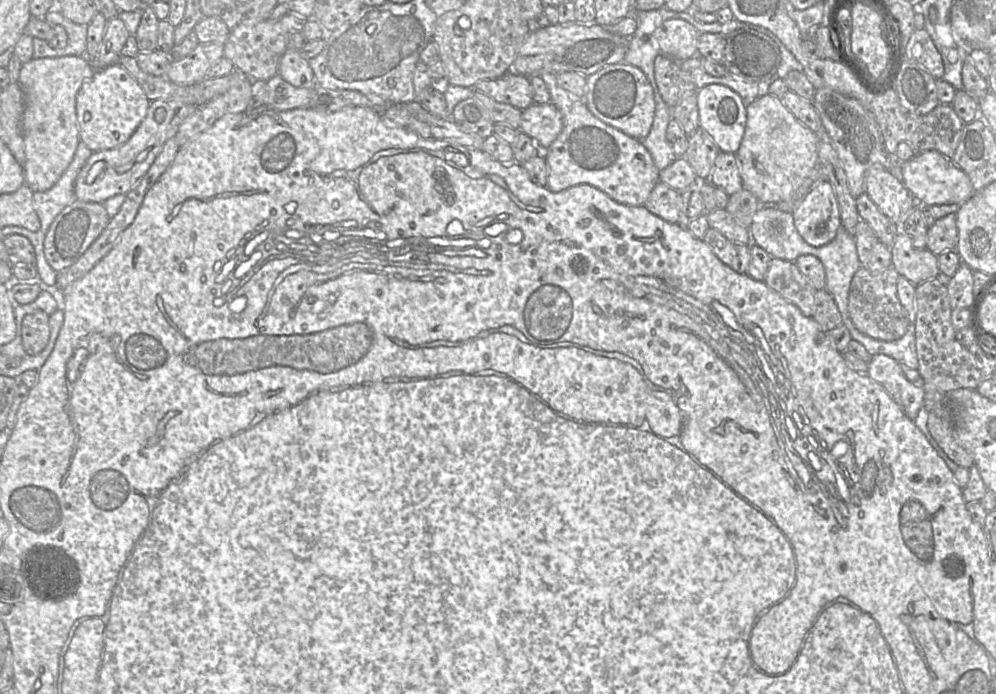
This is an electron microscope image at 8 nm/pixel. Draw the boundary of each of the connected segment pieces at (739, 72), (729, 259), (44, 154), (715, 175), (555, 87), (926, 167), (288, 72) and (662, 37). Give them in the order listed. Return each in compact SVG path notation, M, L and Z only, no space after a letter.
M759 27L736 29L724 35L725 48L722 65L732 74L753 82L770 82L777 77L777 69L781 64L779 45L781 41L771 32Z
M712 227L705 233L703 241L724 264L740 274L748 275L751 262L750 245L730 241Z
M80 56L31 59L21 66L18 84L24 94L22 132L26 160L25 184L34 192L51 189L67 170L80 142L76 95L95 68Z
M721 151L714 162L708 181L713 186L723 189L729 196L743 189L737 156Z
M544 72L541 78L547 85L553 103L562 115L563 127L560 134L543 150L547 164L547 183L552 192L588 185L613 200L631 206L642 206L660 181L660 171L650 152L638 139L626 135L597 117L587 108L584 101L572 96L557 81L557 74Z
M936 150L917 153L908 161L900 163L901 181L918 203L927 206L961 205L976 192L967 174L952 160Z
M286 50L280 60L278 74L297 88L314 89L317 86L308 60L298 50Z
M682 19L664 21L655 31L661 52L674 60L696 56L700 32Z

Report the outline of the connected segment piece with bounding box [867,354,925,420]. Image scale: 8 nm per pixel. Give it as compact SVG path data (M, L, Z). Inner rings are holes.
M885 354L872 355L867 374L885 388L910 419L916 418L924 405L925 391L922 384L906 378L898 361Z

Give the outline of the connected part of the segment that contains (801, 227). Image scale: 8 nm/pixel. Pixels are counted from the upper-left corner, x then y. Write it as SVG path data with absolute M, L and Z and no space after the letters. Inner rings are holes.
M827 180L812 186L793 209L792 216L798 233L814 247L831 242L842 226L838 200Z

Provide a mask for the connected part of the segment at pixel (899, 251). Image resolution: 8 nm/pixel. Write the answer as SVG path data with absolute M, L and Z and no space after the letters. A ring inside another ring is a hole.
M899 233L891 247L892 267L908 281L919 285L940 274L937 255L928 249L917 249L912 240Z

